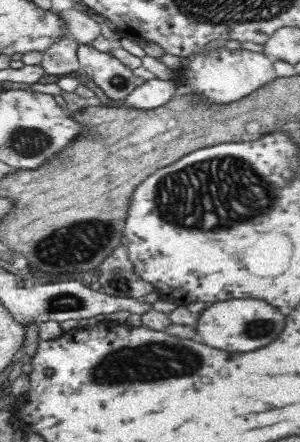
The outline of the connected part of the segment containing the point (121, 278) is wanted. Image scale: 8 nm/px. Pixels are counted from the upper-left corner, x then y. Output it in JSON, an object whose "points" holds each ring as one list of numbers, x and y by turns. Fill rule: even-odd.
{"points":[[126,245,115,252,98,268,100,290,120,298,140,298,155,292,155,286,135,275]]}

